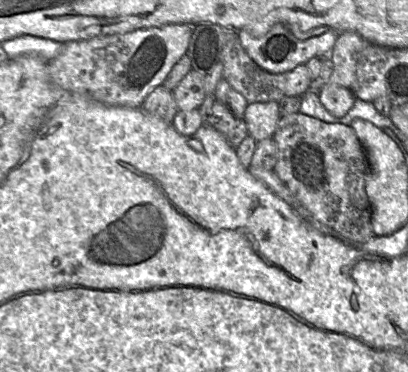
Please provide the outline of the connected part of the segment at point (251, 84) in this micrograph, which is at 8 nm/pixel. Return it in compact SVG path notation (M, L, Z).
M239 40L230 42L223 57L223 78L230 86L239 92L247 100L248 104L256 102L279 102L281 99L290 96L301 97L315 84L311 78L306 64L298 65L293 70L273 74L258 66L247 54Z

